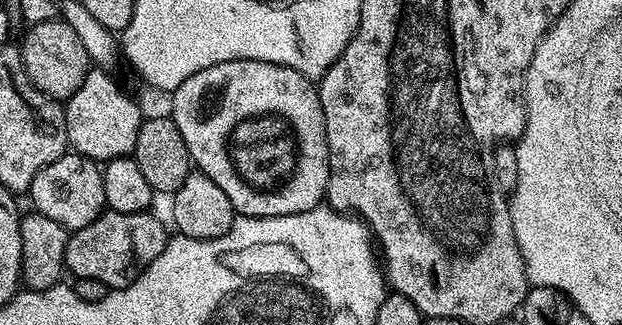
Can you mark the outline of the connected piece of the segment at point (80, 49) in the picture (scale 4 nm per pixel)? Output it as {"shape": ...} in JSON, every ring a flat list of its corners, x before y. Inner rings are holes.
{"shape":[[56,17,30,26,21,48,23,50,23,65,31,81,42,93,54,97,58,101,65,101,81,87,85,75,91,68,91,60,77,31,65,23,62,18]]}

